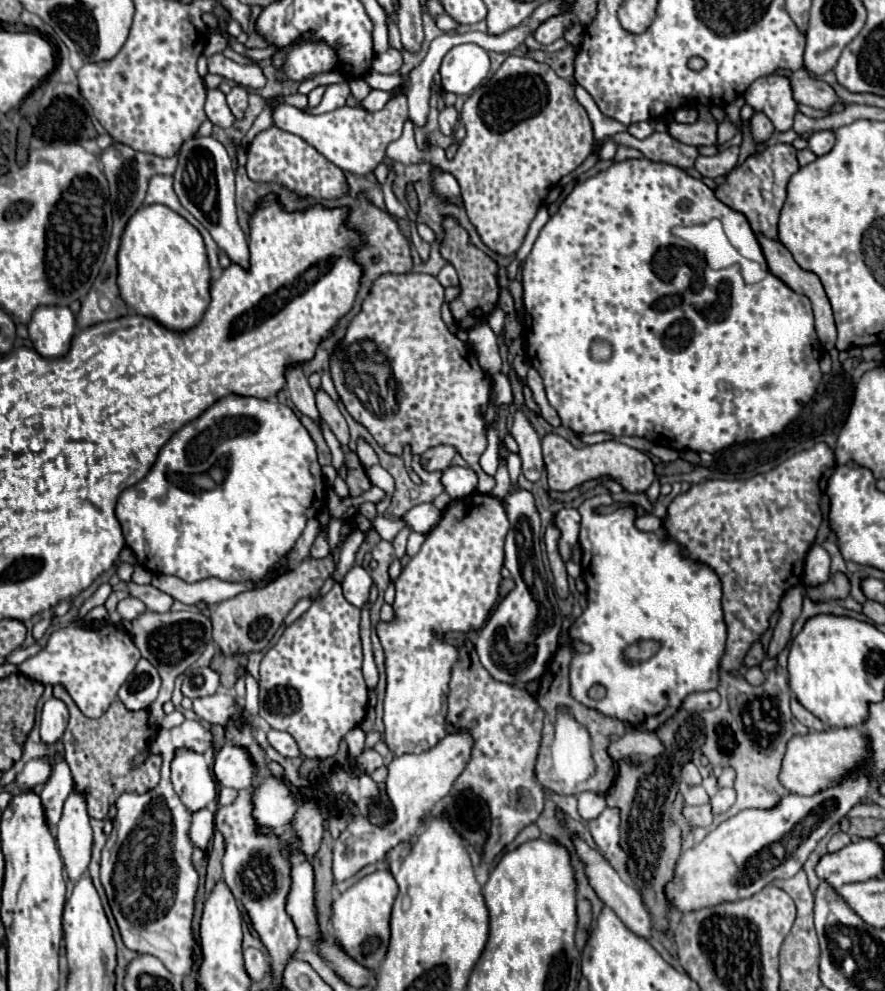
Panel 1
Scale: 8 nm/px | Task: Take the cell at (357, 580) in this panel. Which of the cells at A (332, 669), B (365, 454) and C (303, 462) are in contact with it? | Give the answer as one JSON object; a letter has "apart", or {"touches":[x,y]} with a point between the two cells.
{"A":{"touches":[346,599]},"B":"apart","C":"apart"}

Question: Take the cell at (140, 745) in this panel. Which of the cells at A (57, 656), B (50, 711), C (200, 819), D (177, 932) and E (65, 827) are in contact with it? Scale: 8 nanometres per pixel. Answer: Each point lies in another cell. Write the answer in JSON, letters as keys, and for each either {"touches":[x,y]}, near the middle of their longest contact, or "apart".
{"A":{"touches":[78,706]},"B":{"touches":[68,712]},"C":"apart","D":{"touches":[161,760]},"E":{"touches":[84,798]}}

